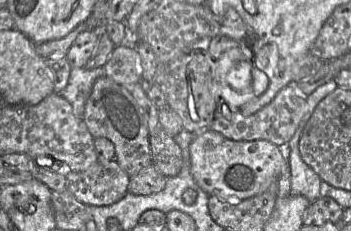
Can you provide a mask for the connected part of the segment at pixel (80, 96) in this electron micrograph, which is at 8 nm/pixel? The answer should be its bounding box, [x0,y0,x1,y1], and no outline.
[59,67,106,118]

